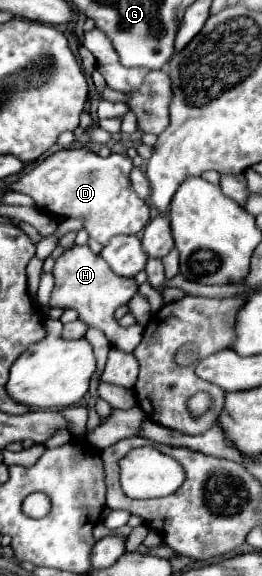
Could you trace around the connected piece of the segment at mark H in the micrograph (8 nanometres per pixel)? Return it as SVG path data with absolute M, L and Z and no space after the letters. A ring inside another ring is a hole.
M74 246L66 250L54 264L54 292L49 301L49 307L74 308L78 312L78 318L84 320L90 328L98 328L104 332L108 342L124 352L134 352L136 346L142 340L144 328L130 326L122 328L114 320L114 310L122 304L128 304L128 300L136 294L136 280L134 278L120 278L116 276L104 260L94 254L88 246Z

